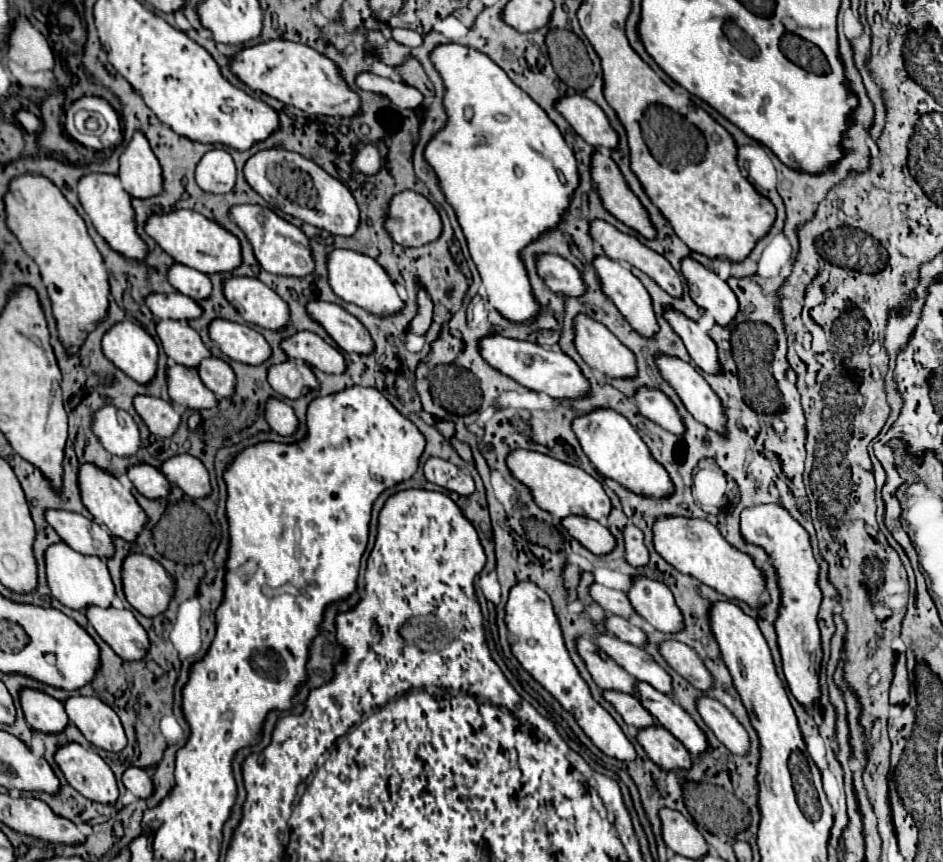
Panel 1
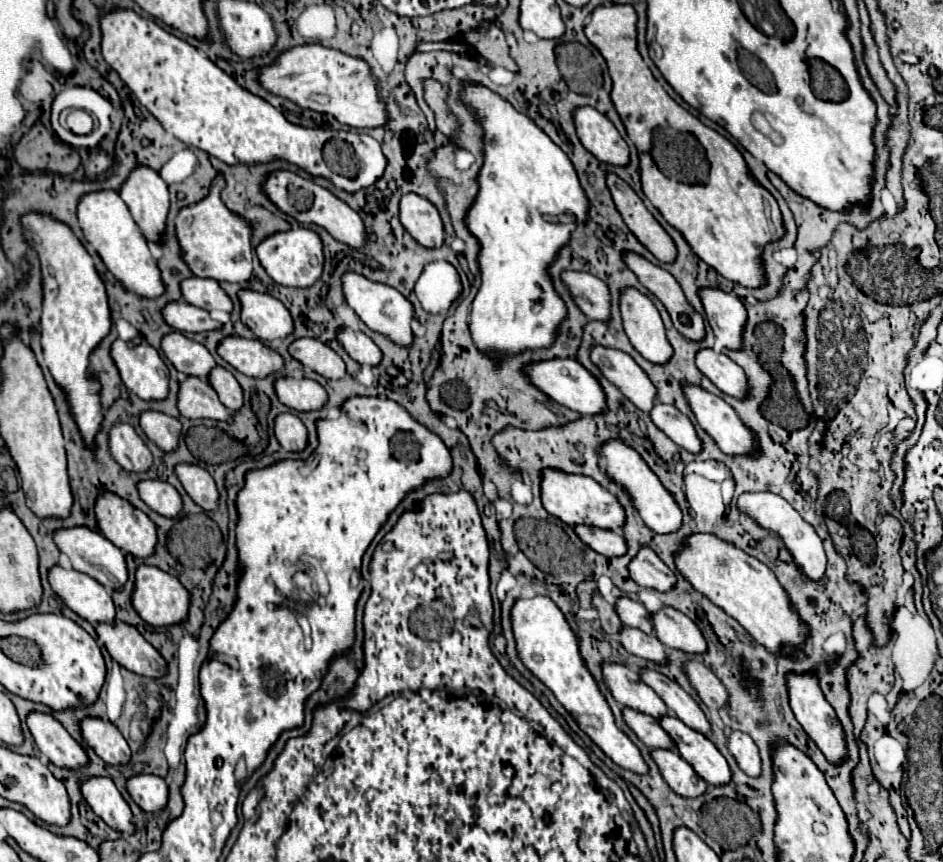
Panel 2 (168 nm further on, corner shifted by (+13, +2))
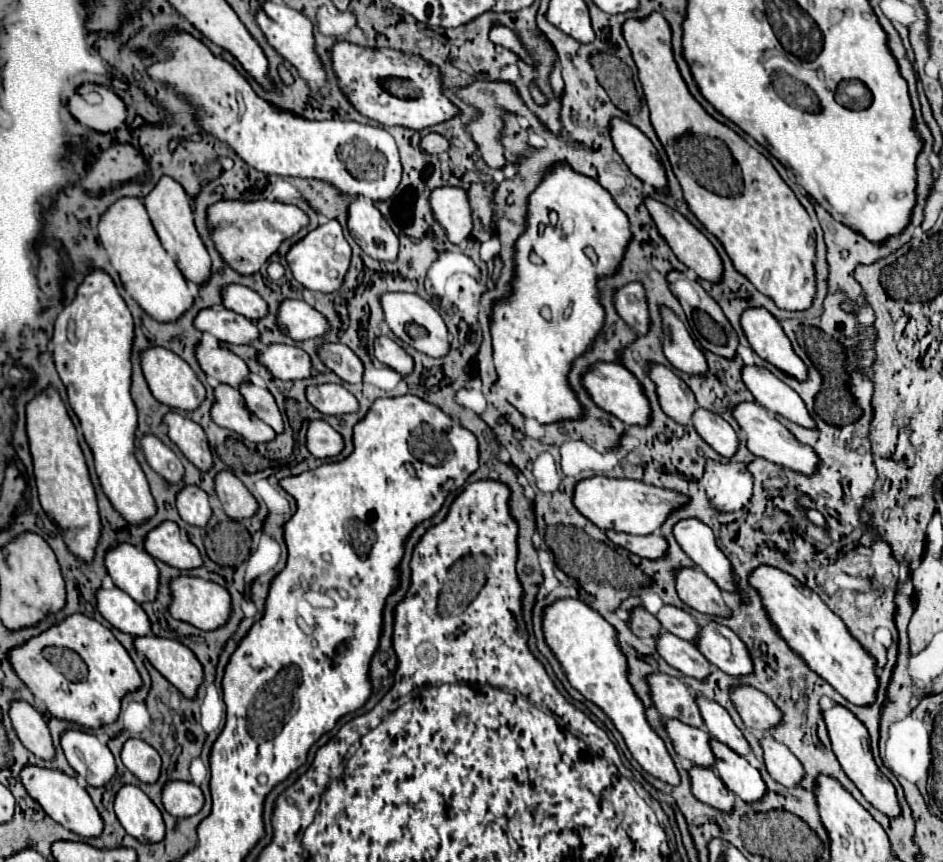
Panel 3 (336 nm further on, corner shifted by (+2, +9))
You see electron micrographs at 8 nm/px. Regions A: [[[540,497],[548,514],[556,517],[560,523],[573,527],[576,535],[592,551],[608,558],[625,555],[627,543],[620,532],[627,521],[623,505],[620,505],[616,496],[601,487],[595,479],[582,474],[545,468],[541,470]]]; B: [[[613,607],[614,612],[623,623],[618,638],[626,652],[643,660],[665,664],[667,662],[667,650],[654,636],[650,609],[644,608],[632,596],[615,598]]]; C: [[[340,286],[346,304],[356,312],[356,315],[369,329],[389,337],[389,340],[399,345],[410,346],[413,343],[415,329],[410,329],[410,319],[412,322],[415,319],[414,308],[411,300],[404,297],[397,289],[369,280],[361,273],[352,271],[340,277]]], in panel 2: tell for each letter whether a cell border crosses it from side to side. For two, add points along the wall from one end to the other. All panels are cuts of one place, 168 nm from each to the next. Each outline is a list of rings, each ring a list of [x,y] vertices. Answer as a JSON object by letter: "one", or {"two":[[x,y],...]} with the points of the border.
{"A":{"two":[[573,527],[580,523],[619,531]]},"B":{"two":[[623,626],[637,627],[653,635]]},"C":"one"}

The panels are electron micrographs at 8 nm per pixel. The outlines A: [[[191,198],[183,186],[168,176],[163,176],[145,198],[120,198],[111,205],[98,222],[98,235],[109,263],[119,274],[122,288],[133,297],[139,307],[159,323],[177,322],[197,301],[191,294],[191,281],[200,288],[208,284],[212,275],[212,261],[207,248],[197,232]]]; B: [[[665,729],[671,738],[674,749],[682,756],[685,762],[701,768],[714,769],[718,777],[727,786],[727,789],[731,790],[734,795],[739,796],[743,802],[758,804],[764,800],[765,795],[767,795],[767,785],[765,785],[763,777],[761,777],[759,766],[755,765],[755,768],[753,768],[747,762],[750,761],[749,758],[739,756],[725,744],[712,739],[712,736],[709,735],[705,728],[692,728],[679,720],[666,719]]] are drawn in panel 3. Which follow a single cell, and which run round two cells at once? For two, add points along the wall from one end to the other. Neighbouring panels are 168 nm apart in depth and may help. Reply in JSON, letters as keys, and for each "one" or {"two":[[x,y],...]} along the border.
{"A":{"two":[[142,199],[141,201],[160,244],[188,280]]},"B":{"two":[[712,739],[710,741],[710,748],[715,756],[714,768]]}}

